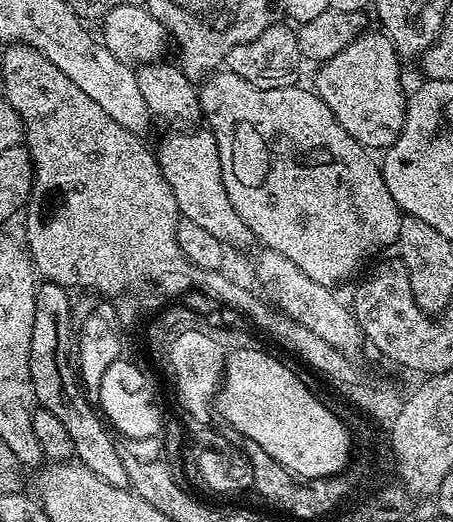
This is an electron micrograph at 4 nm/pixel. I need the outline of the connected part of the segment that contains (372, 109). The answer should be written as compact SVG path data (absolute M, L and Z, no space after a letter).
M364 32L354 38L337 56L318 67L313 89L333 116L368 151L386 151L393 145L405 124L408 95L403 94L403 74L399 71L401 55L386 33Z

